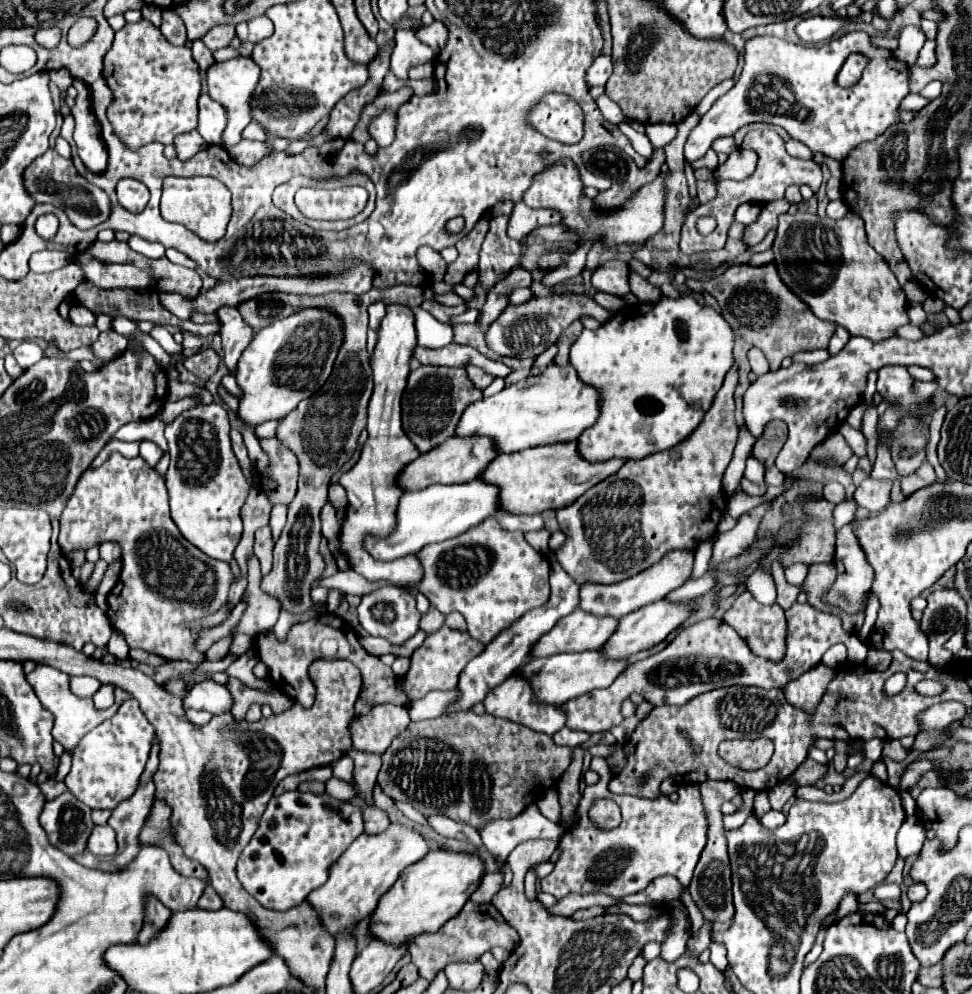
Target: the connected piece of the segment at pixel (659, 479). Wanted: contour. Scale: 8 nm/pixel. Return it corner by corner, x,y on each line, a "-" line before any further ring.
734,363
734,367
728,371
724,379
724,385
716,393
710,411
706,411
702,423
698,425
698,431
692,431
682,443
678,443
678,447
660,451
658,455
648,455
646,459
626,463
618,473
610,475
608,479
588,489
578,501
556,511
560,531
566,535
566,541
556,551
556,557
558,563
564,567
564,571
572,579
576,579
578,585
586,581
606,585
618,583
658,563
666,551
694,549
716,533
718,521
726,507
720,483
726,465
732,459
734,445
738,439
738,427
734,421
734,389
738,385
738,377
740,377
738,363

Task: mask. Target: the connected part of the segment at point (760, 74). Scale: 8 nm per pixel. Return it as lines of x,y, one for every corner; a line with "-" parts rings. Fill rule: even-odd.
850,31
844,33
840,39
834,39
830,43
818,45
796,45
778,37
754,37
746,41
744,47
744,69
740,79
736,81
734,89
730,89
726,95
718,97
716,103
710,107
708,113
702,115
700,123
692,129
686,145
684,145
684,155
686,161
692,163
704,157
704,153
710,149
714,139
718,137
734,137
734,133
750,123
770,123
786,129
786,133
808,145
812,151
818,151
830,159
844,161
848,151
858,147
864,141
874,141
878,135
888,131
896,123
908,123
914,119
916,111
904,111
900,107
902,99
910,93
908,89
908,77
910,77
910,67
904,61
898,61
892,51
888,49
878,49
870,43
868,33
864,31
-
860,53
866,55
870,65
864,69
862,79
854,87
840,87
836,83
836,75
842,69
842,63
848,59
848,55

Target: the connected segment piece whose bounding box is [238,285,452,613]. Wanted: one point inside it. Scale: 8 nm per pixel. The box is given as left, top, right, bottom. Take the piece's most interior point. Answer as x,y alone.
323,431

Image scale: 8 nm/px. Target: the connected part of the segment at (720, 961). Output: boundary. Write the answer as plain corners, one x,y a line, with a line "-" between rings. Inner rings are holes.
710,940
710,959
709,961
720,971
724,971
728,965
726,959
726,948
724,945

